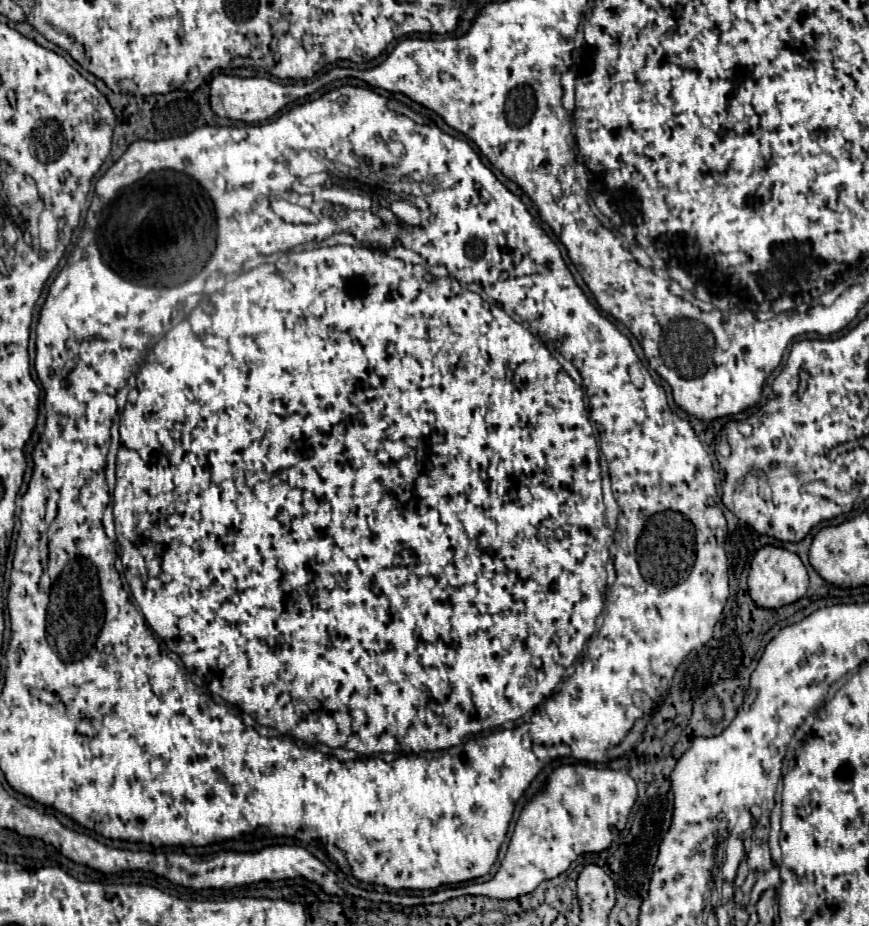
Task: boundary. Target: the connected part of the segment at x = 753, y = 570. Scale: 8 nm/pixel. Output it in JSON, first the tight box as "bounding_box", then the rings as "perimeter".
{"bounding_box":[748,546,808,608],"perimeter":[[[762,546],[754,554],[748,574],[748,592],[760,608],[780,608],[784,604],[792,604],[806,594],[806,588],[808,588],[808,572],[798,554],[778,546]]]}

